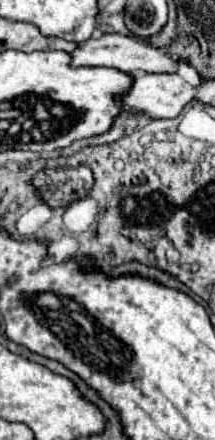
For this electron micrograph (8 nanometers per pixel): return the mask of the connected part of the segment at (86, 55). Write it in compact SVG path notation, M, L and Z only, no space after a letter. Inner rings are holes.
M103 34L101 38L89 38L81 44L77 44L77 48L73 52L69 52L71 56L71 66L103 66L103 68L117 68L121 72L127 74L137 74L137 72L175 72L177 64L163 54L161 50L151 48L147 42L133 38L133 36L121 36L121 34Z

